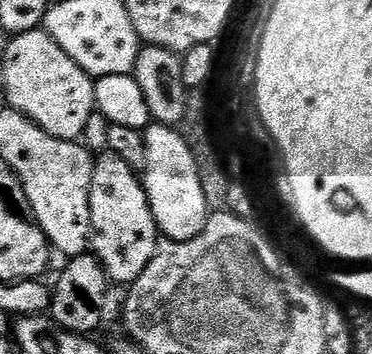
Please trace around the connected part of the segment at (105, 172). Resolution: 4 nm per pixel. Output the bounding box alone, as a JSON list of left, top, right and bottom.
[90,150,160,285]

